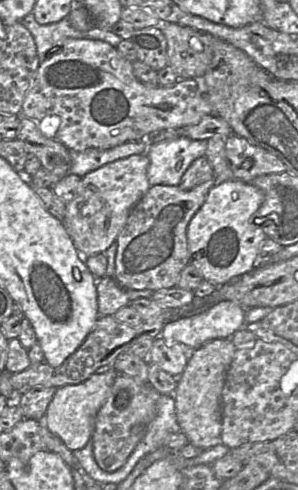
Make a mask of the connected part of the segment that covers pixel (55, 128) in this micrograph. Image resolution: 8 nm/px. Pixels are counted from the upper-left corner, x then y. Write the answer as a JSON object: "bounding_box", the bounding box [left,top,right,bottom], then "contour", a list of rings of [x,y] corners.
{"bounding_box":[21,38,213,151],"contour":[[[68,38],[51,56],[39,64],[33,83],[24,99],[21,115],[38,124],[47,138],[60,142],[70,151],[89,148],[101,150],[138,142],[160,130],[196,125],[213,110],[207,101],[206,85],[202,77],[178,80],[172,87],[150,88],[134,75],[132,64],[124,59],[112,59],[118,50],[108,42],[92,39]]]}

